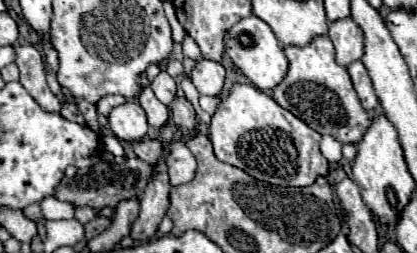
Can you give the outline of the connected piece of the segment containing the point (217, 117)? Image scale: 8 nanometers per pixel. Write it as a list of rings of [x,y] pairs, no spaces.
[[[237,83],[231,87],[229,95],[223,99],[217,113],[211,119],[209,139],[213,143],[213,149],[215,149],[215,155],[219,161],[229,163],[237,169],[243,169],[247,175],[255,177],[257,181],[265,181],[271,185],[307,187],[307,185],[315,183],[315,179],[319,175],[327,175],[327,171],[329,171],[329,161],[319,151],[321,135],[317,131],[313,131],[307,123],[303,123],[301,119],[291,115],[287,109],[277,105],[271,95],[267,95],[247,83],[243,83],[243,85]]]

